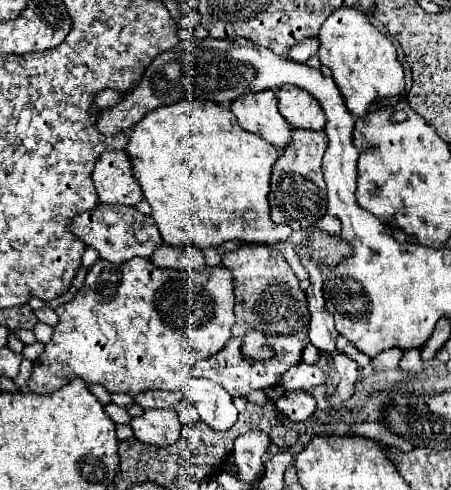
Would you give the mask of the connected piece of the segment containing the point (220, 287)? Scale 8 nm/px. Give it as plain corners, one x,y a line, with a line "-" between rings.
135,257
135,259
129,259
125,263
111,263
111,261
105,261
105,259
97,259
95,265
87,271
87,277
85,277
85,283
83,287
75,293
75,297
65,303
65,305
59,305
55,309
57,317
59,317
59,323
55,325
55,331
53,331
53,337
51,341
45,345
45,351
39,355
39,359
33,363
33,375
29,379
29,391
33,393
51,393
51,391
57,391
59,387
63,387
65,383
69,383
73,377
81,377
85,383
101,383
107,391
125,391
125,393
131,393
131,395
137,395
141,391
147,391
147,389
165,389
165,391
183,391
184,398
189,401
187,397
187,387
191,385
191,381
195,379
195,391
207,391
209,385
219,385
206,378
195,378
191,374
191,369
195,367
197,361
201,359
207,359
215,353
219,353
223,349
223,345
229,341
231,337
231,327
235,323
235,315
233,315
233,279
231,279
231,273
223,267
223,265
217,265
217,267
211,267
211,265
205,265
201,271
197,273
189,273
189,271
167,271
167,269
159,269
151,263
151,259
143,259
143,257

